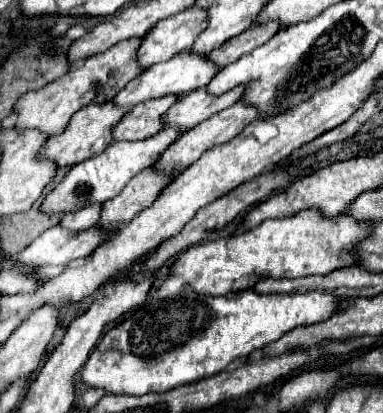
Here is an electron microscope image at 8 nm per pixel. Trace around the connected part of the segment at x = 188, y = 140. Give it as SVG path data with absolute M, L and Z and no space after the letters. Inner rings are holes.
M241 102L235 104L235 106L231 106L231 108L227 108L227 110L223 110L223 112L217 112L211 118L203 120L201 124L197 124L195 128L191 128L189 132L185 132L179 142L175 142L171 148L165 150L165 154L161 156L161 160L155 166L161 168L161 170L171 170L177 164L191 166L193 162L197 162L201 158L201 154L205 150L213 148L213 144L223 144L225 140L233 140L233 136L237 136L237 132L241 132L245 126L249 126L257 118L259 118L259 112L253 106L245 106Z

